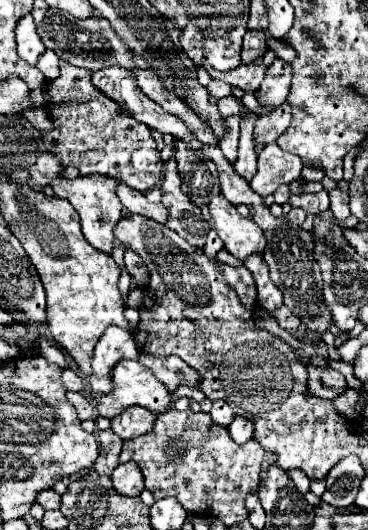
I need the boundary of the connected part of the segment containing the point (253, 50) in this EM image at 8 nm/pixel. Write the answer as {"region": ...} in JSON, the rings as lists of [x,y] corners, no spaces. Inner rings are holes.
{"region":[[[246,30],[244,34],[244,44],[242,44],[242,64],[254,62],[258,56],[266,52],[266,32],[258,30]]]}

